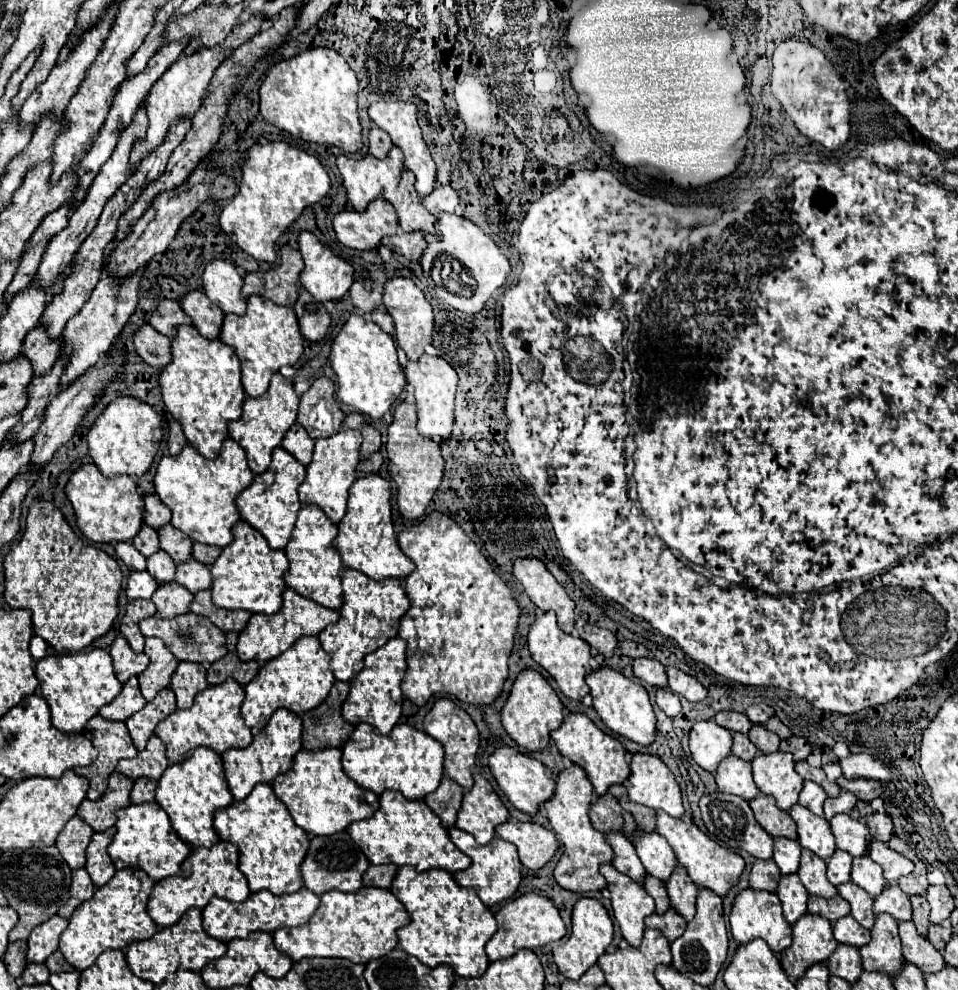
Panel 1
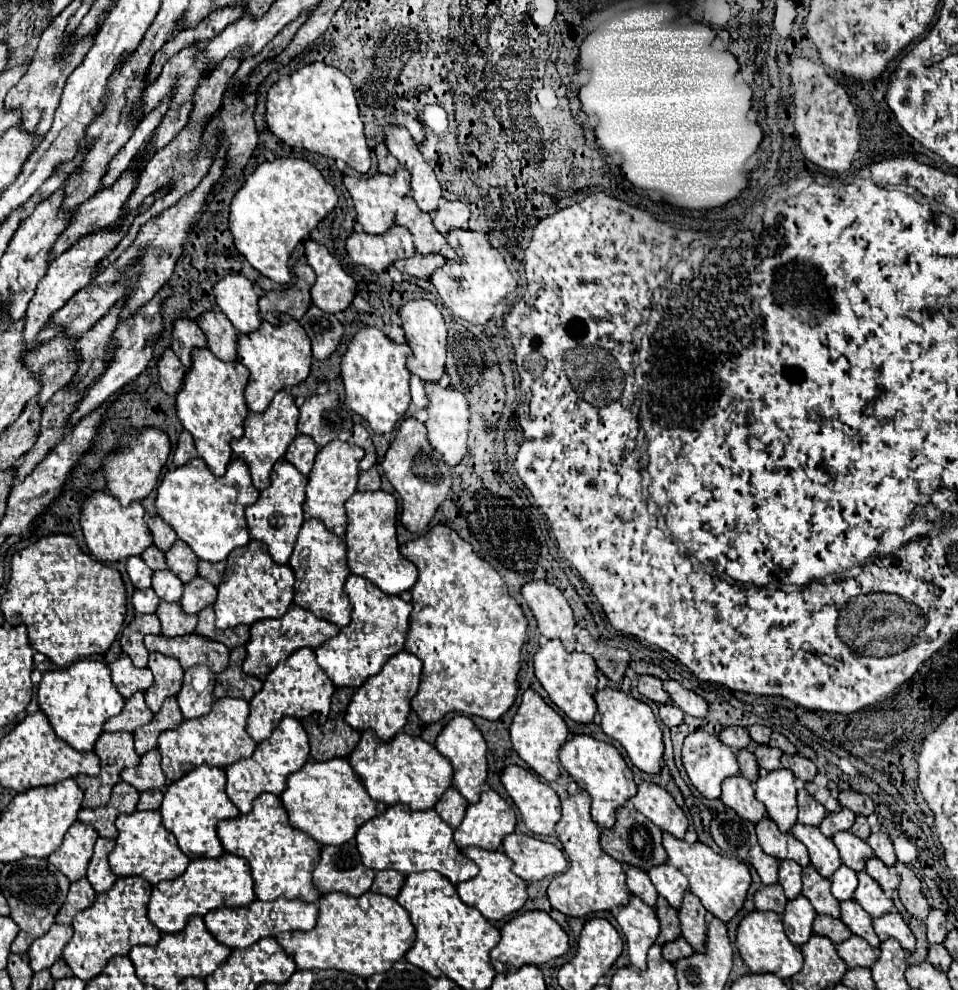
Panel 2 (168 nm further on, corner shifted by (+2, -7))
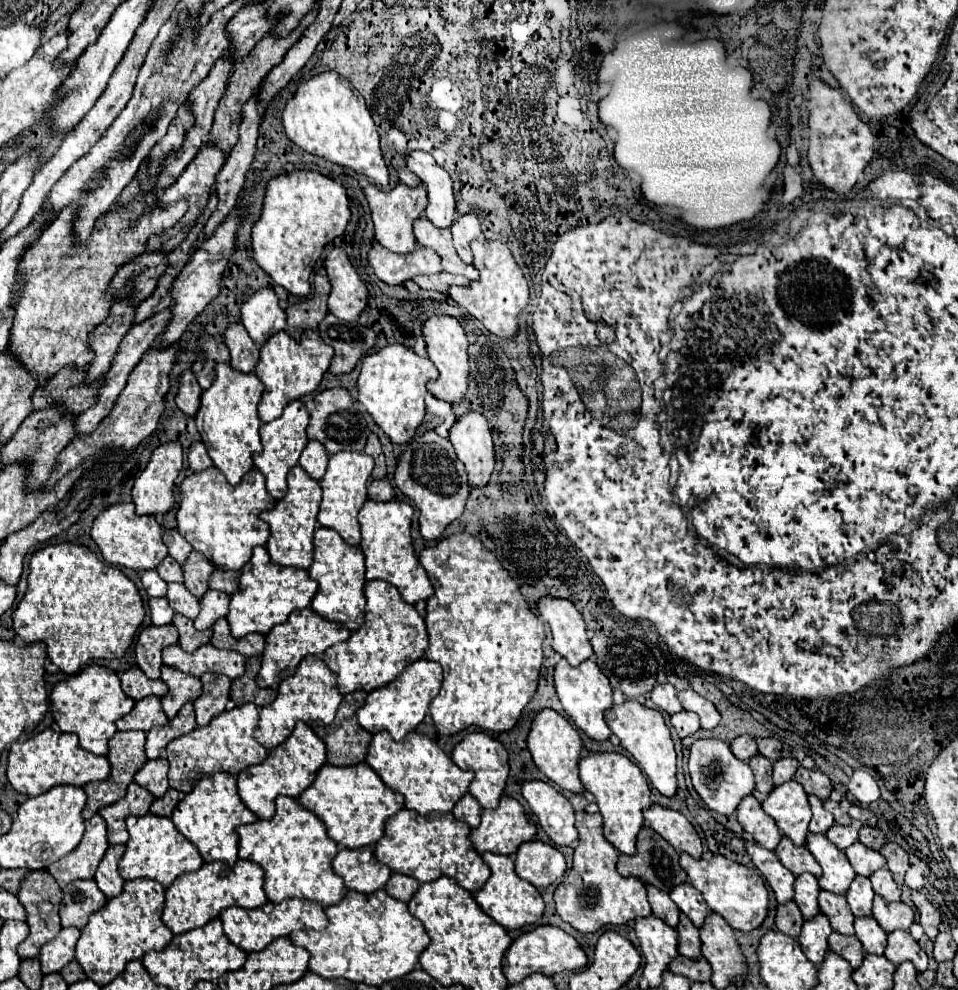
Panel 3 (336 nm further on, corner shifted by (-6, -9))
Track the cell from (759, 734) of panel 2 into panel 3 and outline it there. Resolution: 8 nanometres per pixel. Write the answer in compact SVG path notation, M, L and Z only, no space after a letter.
M760 738L760 740L758 740L758 750L760 750L760 754L766 756L766 758L770 758L772 762L774 762L776 758L780 758L780 748L782 748L782 744L780 744L780 740L776 740L776 738Z

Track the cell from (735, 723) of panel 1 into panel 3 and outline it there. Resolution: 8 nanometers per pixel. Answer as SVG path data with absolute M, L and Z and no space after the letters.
M748 734L738 736L738 738L732 740L732 752L734 752L736 758L740 758L740 760L748 760L748 758L752 758L752 756L758 754L756 740L754 740L752 736L748 736Z

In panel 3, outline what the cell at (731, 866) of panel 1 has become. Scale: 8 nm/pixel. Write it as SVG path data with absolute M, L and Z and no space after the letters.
M680 854L680 866L688 874L688 882L702 892L710 910L718 912L734 930L750 932L762 924L768 912L768 892L764 878L744 864L728 860L722 854L712 854L712 858L692 858L690 854Z

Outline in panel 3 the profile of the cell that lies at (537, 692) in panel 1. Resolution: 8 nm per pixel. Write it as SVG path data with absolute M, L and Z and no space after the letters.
M544 708L542 712L538 712L530 724L530 732L526 738L528 750L534 758L534 764L540 772L544 772L554 784L558 784L564 790L570 792L584 792L584 786L578 778L578 760L580 760L580 750L582 750L582 740L578 736L578 732L574 730L574 726L560 716L558 712Z

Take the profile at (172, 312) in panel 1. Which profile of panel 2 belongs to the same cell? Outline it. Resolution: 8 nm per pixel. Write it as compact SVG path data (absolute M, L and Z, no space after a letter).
M176 320L172 334L172 350L180 358L180 362L190 368L192 350L206 346L206 334L192 320Z

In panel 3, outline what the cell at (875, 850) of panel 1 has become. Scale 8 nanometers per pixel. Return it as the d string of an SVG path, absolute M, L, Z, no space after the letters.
M888 868L876 870L876 872L870 876L870 882L872 882L874 892L880 894L880 896L884 896L884 900L888 900L888 902L900 900L900 886L894 882L892 872L890 872Z

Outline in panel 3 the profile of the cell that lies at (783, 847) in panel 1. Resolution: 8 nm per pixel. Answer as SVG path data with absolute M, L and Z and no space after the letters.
M804 872L804 874L796 876L796 880L794 880L794 902L798 904L804 920L808 920L816 912L820 912L818 910L818 900L816 900L818 890L820 890L818 880L812 874Z

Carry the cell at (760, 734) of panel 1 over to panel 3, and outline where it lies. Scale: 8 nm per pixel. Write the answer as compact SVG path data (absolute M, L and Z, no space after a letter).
M780 758L774 762L772 766L772 778L774 778L774 784L782 784L782 782L788 782L794 778L794 772L798 768L798 760L796 758Z

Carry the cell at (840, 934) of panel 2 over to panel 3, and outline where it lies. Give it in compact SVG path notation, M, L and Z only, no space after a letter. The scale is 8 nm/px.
M832 932L830 938L828 938L828 946L830 946L832 952L840 954L842 958L846 958L852 968L860 966L862 958L864 958L862 942L860 942L856 936L844 936L844 934Z

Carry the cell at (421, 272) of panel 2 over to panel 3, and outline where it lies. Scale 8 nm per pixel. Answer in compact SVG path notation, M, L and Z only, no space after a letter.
M438 272L438 274L420 274L414 278L414 282L420 286L420 288L426 288L426 290L438 290L438 292L448 292L450 286L458 284L458 286L466 286L470 280L466 280L464 276L454 276L454 274L448 274L448 272Z

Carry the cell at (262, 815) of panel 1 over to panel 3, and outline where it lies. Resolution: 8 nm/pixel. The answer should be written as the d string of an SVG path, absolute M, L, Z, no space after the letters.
M290 796L276 798L276 814L270 820L256 820L242 824L238 830L238 856L254 860L264 870L264 890L270 902L282 902L286 898L306 898L318 902L324 908L338 904L346 888L342 880L332 872L332 858L338 846L328 838L324 824L304 810Z

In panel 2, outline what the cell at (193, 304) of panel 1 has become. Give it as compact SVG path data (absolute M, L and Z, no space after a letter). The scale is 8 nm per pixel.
M204 312L198 320L198 326L208 336L208 350L212 350L214 356L224 362L236 360L238 332L222 312Z

